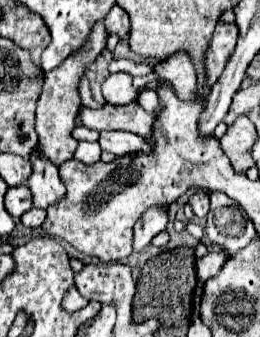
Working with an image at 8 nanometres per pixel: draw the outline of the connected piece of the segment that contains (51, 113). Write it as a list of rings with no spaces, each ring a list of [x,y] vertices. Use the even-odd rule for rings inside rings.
[[[105,20],[95,22],[89,40],[83,48],[79,48],[77,52],[73,52],[63,64],[59,64],[55,70],[45,74],[45,84],[43,84],[43,92],[39,96],[37,102],[37,124],[35,130],[39,134],[39,142],[37,142],[37,152],[41,156],[45,156],[51,164],[59,166],[65,160],[73,158],[75,148],[77,148],[77,140],[71,136],[71,130],[75,128],[75,118],[79,114],[81,108],[81,98],[79,98],[79,82],[81,76],[85,74],[85,70],[101,56],[101,52],[107,48],[107,38],[109,38],[109,30],[105,26]]]

